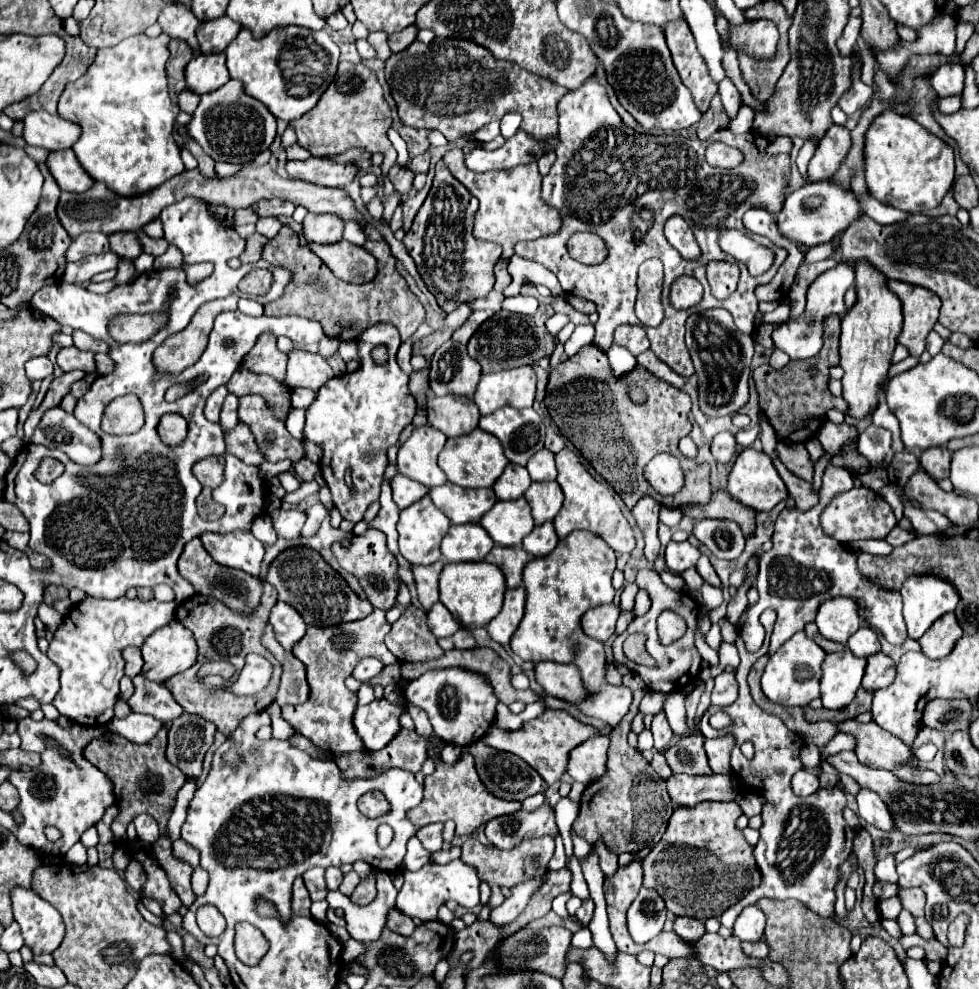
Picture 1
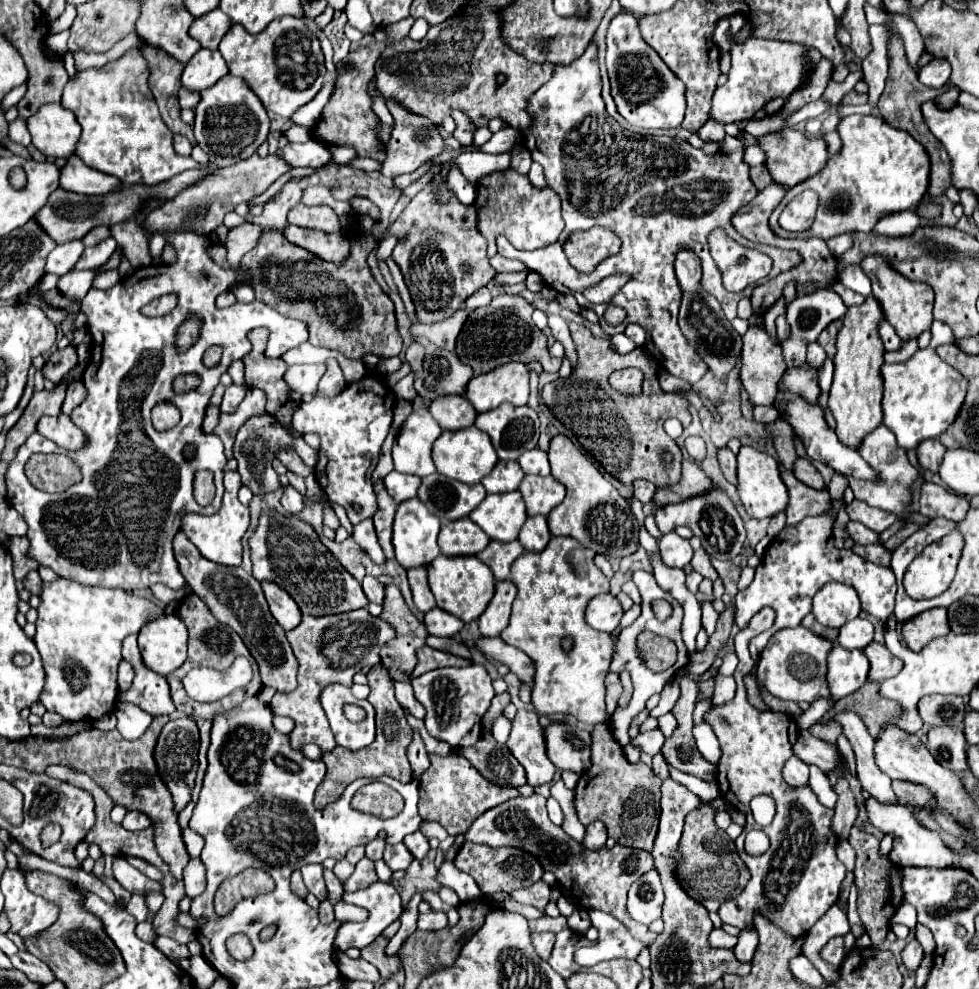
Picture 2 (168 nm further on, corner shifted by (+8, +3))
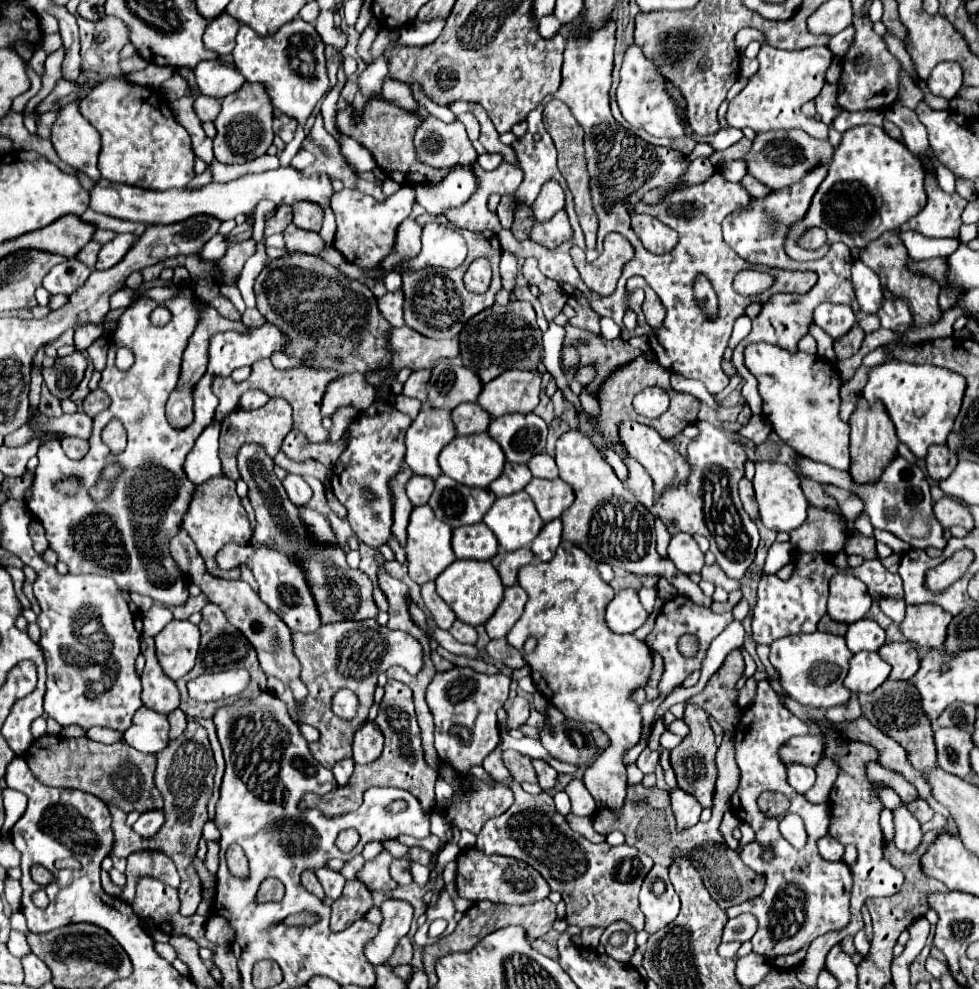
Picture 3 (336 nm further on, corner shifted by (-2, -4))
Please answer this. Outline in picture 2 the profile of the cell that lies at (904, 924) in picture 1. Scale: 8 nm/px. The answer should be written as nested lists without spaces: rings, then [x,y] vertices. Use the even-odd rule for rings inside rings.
[[[916,940],[908,942],[908,944],[906,944],[906,948],[902,950],[902,962],[904,962],[904,966],[906,966],[910,972],[914,972],[914,970],[920,966],[922,956],[924,956],[924,954],[922,954],[920,944],[918,944]]]

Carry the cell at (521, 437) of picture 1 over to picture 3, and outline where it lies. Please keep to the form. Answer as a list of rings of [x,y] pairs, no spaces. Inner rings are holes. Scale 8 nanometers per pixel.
[[[510,413],[490,421],[488,435],[498,441],[506,461],[528,463],[530,457],[546,449],[546,423],[542,417],[528,413]]]

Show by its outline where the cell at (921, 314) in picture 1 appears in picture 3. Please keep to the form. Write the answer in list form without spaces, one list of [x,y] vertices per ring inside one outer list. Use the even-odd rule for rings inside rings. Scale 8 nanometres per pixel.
[[[886,231],[882,233],[876,241],[872,241],[860,255],[862,263],[866,263],[870,269],[874,269],[884,285],[884,293],[890,299],[904,299],[910,305],[912,311],[912,319],[916,327],[926,327],[926,325],[934,325],[942,319],[942,309],[938,305],[938,295],[940,295],[940,285],[928,277],[922,275],[914,275],[906,269],[906,261],[908,261],[908,253],[906,247],[902,245],[902,241],[898,239],[896,233]]]

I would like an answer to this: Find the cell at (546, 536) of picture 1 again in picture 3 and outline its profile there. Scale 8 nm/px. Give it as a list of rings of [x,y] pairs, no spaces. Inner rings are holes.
[[[554,519],[550,523],[544,523],[542,533],[538,533],[538,537],[532,541],[532,551],[540,561],[550,561],[560,541],[562,541],[562,521]]]

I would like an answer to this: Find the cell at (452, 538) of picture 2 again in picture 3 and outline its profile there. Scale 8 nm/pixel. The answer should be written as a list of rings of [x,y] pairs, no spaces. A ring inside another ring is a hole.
[[[464,525],[452,533],[452,549],[456,559],[492,559],[498,551],[498,541],[494,533],[484,525]]]

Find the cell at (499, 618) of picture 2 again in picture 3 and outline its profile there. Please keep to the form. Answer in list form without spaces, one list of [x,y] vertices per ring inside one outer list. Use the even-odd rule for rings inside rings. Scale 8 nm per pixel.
[[[520,585],[506,587],[502,603],[498,605],[496,613],[486,623],[488,637],[490,639],[502,639],[502,637],[506,637],[506,633],[520,619],[522,611],[524,611],[524,603],[526,603],[526,593],[524,593],[524,589]]]

